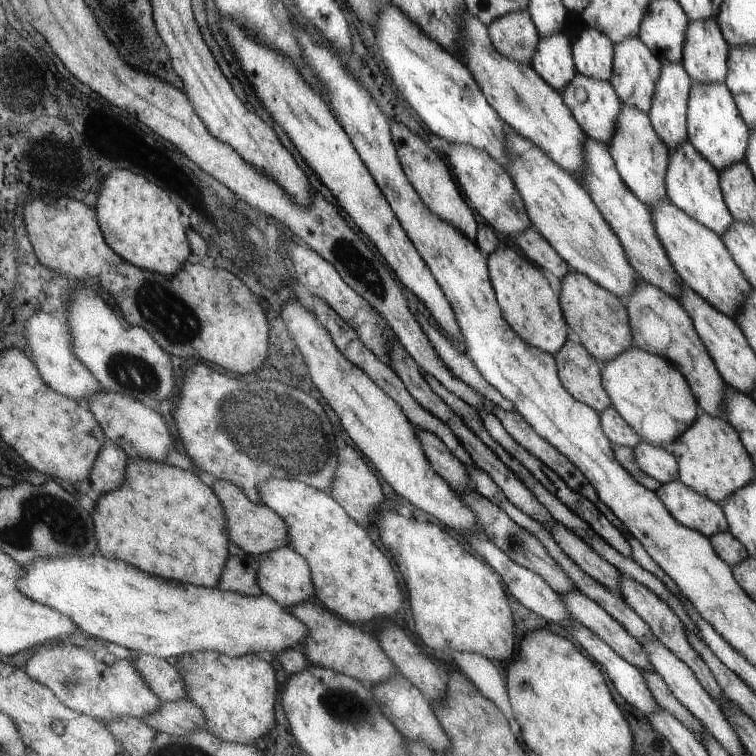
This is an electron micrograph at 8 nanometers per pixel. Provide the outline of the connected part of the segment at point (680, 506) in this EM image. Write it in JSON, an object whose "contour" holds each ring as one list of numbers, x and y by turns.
{"contour":[[680,478,661,484,655,493,679,523,707,537,729,530,724,507,692,490]]}

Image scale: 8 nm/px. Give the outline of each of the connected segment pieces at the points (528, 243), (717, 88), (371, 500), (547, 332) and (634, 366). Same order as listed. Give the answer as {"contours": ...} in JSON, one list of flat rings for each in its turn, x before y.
{"contours":[[[530,226,524,233,520,233,515,238,520,250,526,253,532,262,538,266,550,270,554,276,560,280,569,272,568,263,557,253,554,246,541,232]],[[692,83,688,102,688,140,719,171,744,161,749,148,751,128,741,117,736,100,725,83,699,85]],[[349,445,338,451,338,466,336,473,334,473,333,485,327,492,344,508,350,515,350,518,362,523,362,526,368,526,370,512,372,510,376,512,376,508,382,503,382,498,384,498,378,477,370,469,368,462,364,462,362,456]],[[508,245,504,248,499,246,488,255,488,267,504,319,530,346,550,354,557,353,568,338,568,326,565,316,562,316,563,310,560,310,561,300,540,270,526,258,518,256]],[[632,346,612,361,606,361,602,369,602,380,613,406,629,423,642,441,657,447,673,444,682,437,698,418,697,397,689,381,684,380,667,359,649,351]]]}

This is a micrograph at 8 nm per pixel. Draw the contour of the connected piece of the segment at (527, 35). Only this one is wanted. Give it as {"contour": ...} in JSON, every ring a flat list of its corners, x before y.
{"contour":[[528,10,506,13,489,27,493,45,512,60,531,66,537,52,540,32]]}

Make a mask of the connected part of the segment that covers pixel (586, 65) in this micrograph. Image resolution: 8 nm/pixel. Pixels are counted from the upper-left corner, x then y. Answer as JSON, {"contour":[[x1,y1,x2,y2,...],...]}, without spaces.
{"contour":[[584,25,571,46,577,72,584,76,609,81,613,76,615,44,602,31]]}

